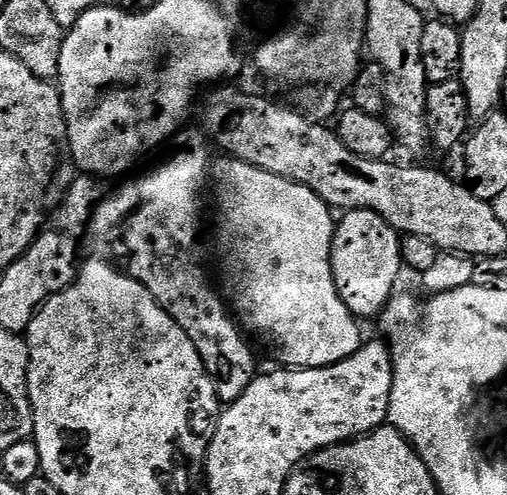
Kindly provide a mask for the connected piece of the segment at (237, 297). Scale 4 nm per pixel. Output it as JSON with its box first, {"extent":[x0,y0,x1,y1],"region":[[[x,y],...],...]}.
{"extent":[212,158,364,370],"region":[[[222,158],[213,165],[212,180],[213,176],[214,192],[218,195],[218,252],[230,287],[228,300],[241,327],[247,333],[255,332],[274,351],[275,358],[282,363],[279,365],[290,370],[327,368],[356,354],[364,337],[358,329],[359,321],[344,306],[336,290],[330,265],[336,220],[330,217],[330,205],[308,190],[308,186],[268,174],[243,160]]]}

